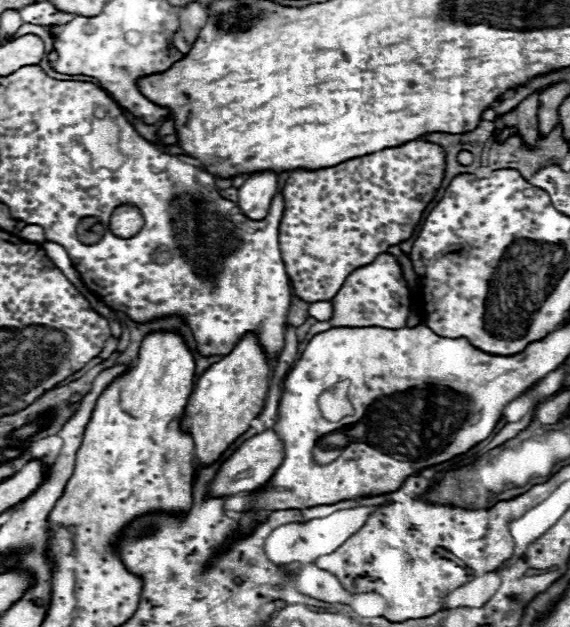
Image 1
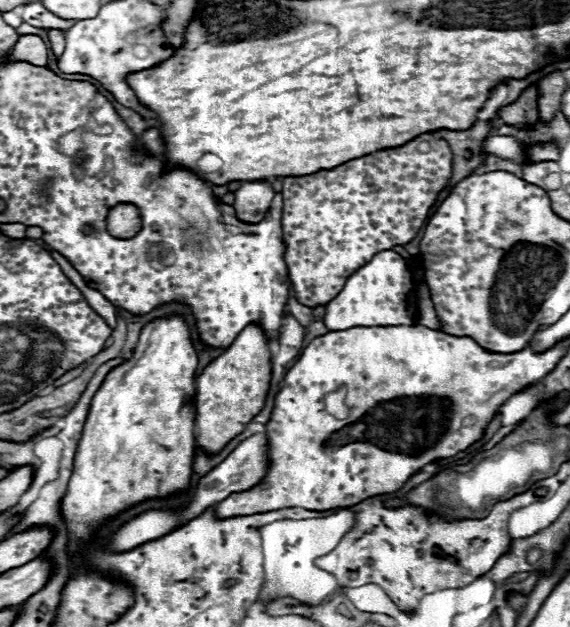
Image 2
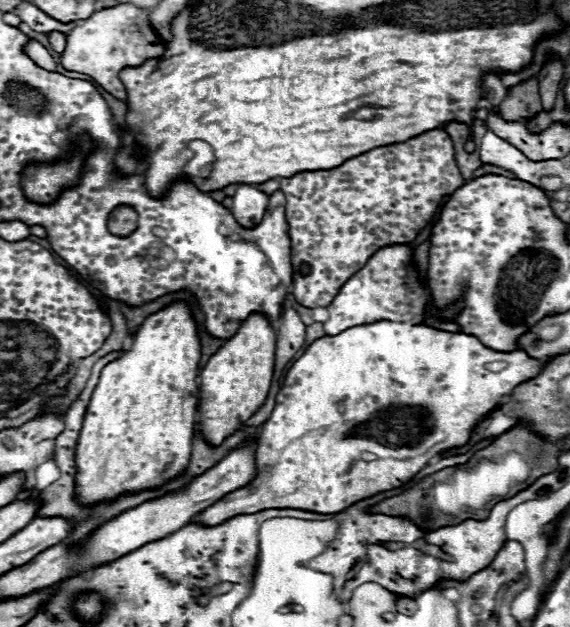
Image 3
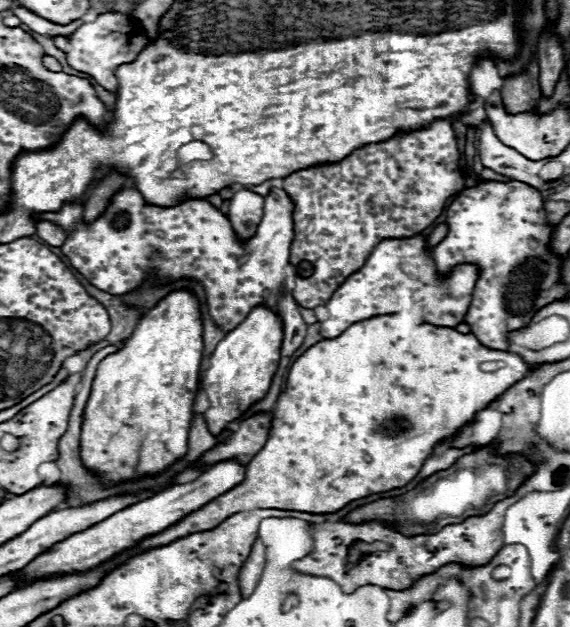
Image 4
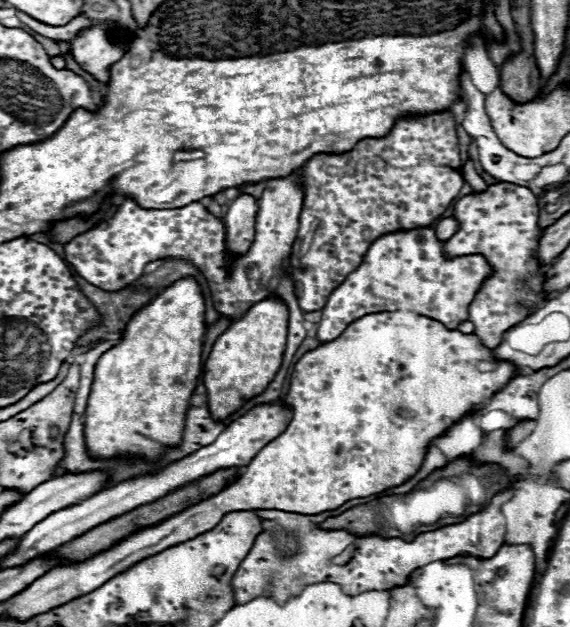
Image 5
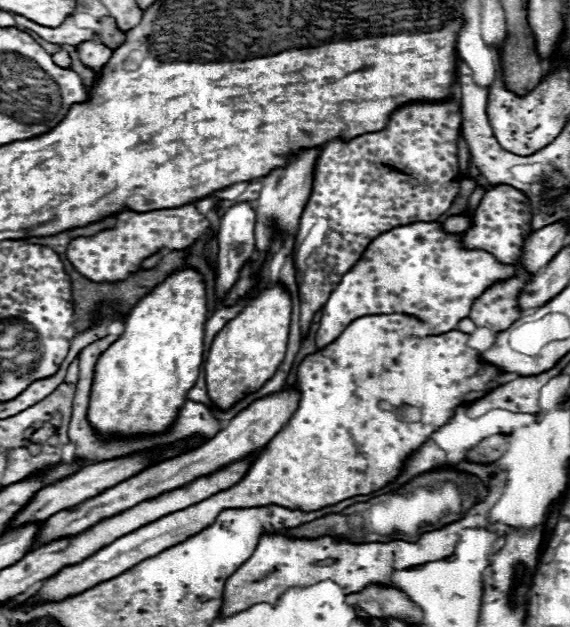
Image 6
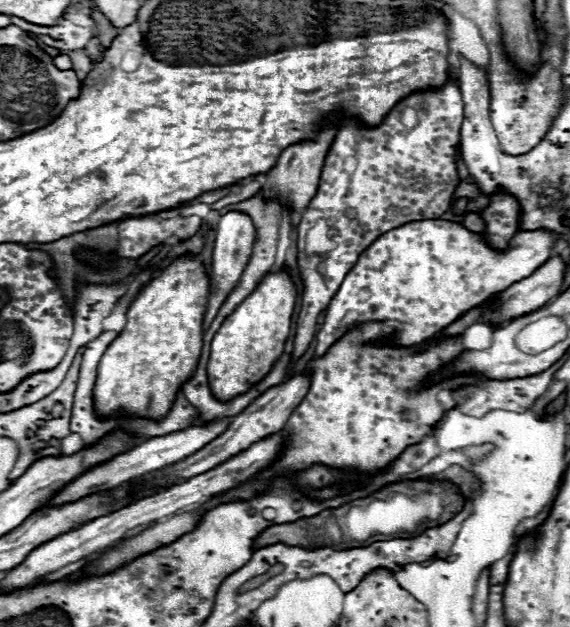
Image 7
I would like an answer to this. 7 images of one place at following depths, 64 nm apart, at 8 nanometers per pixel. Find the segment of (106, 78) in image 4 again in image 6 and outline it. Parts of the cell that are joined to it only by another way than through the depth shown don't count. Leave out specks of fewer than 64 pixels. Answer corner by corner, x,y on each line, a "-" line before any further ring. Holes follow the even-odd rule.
82,42
78,48
76,48
76,52
80,54
80,60
86,64
86,66
90,66
92,70
100,70
106,62
108,62
108,58
112,56
112,50
110,48
106,48
104,44
96,44
96,42

